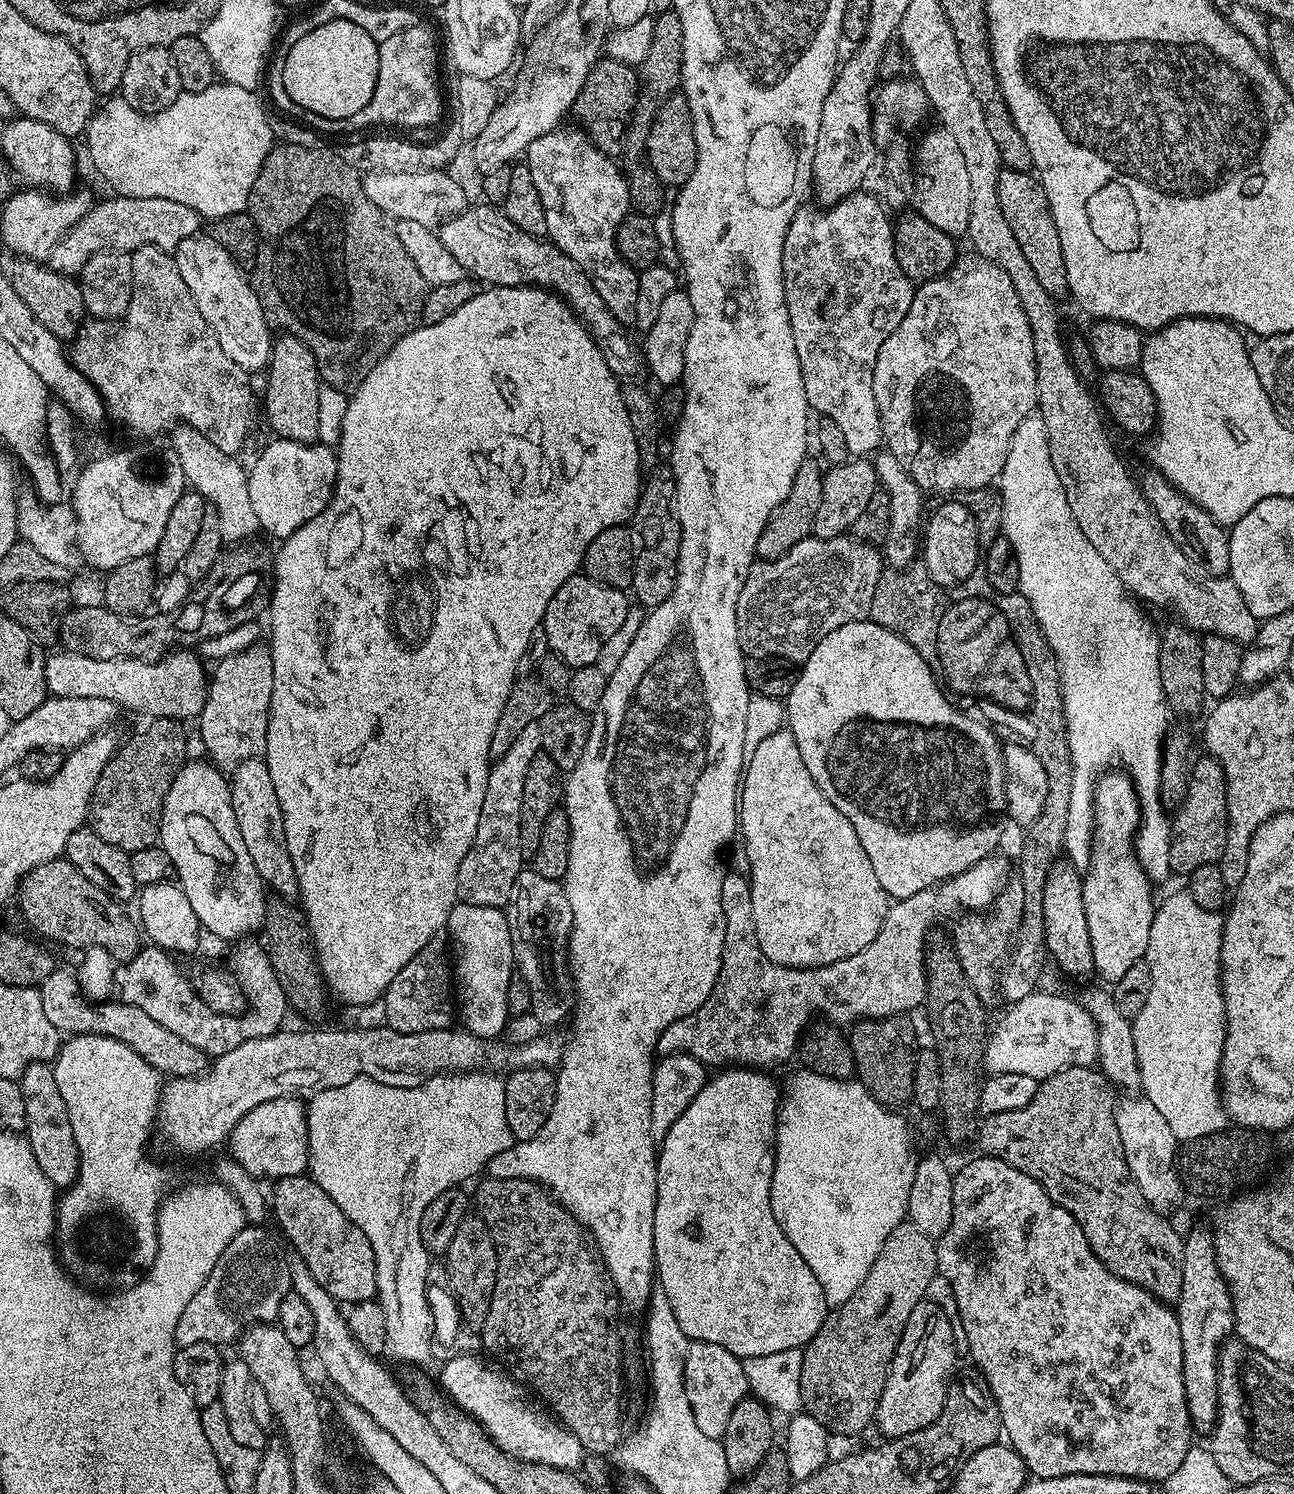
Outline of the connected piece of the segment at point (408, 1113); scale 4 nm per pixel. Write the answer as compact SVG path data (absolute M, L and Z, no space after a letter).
M477 1070L432 1076L424 1084L413 1088L399 1088L398 1086L386 1086L382 1082L371 1080L368 1076L359 1076L354 1078L352 1085L338 1086L334 1090L322 1090L316 1096L311 1097L307 1101L306 1111L308 1113L308 1172L311 1179L316 1180L318 1186L322 1186L322 1190L326 1190L326 1194L330 1194L330 1198L334 1198L334 1202L338 1202L342 1214L346 1214L346 1218L350 1218L350 1222L354 1222L354 1226L358 1226L358 1230L362 1230L362 1234L366 1234L366 1238L370 1238L370 1246L374 1250L378 1301L385 1310L386 1316L387 1355L392 1355L394 1359L401 1360L404 1364L424 1364L427 1360L431 1361L433 1359L432 1317L434 1314L428 1308L430 1253L426 1250L426 1246L422 1246L420 1219L426 1206L430 1206L430 1202L434 1202L434 1198L438 1198L438 1194L442 1194L442 1190L450 1190L463 1185L465 1183L463 1180L468 1180L471 1176L479 1177L487 1169L490 1158L494 1158L494 1154L502 1154L504 1150L512 1147L514 1143L512 1131L504 1118L506 1114L504 1080L495 1072Z

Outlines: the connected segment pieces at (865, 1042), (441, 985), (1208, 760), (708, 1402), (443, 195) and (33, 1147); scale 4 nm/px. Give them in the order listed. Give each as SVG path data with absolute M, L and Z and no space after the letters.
M899 1015L885 1016L883 1020L857 1020L847 1033L848 1045L852 1048L856 1063L855 1075L883 1108L900 1110L903 1104L913 1103L914 1062L918 1043L911 1032L911 1022Z
M443 935L435 936L430 943L422 946L422 950L418 950L418 954L414 954L402 970L398 970L398 978L394 978L392 985L384 991L383 1004L387 1027L402 1034L453 1027L454 968Z
M1201 756L1201 760L1193 768L1191 765L1187 773L1186 787L1179 801L1180 809L1174 812L1171 819L1170 866L1172 872L1182 878L1188 878L1200 866L1217 863L1222 858L1222 849L1226 847L1226 774L1213 756Z
M694 1340L689 1343L684 1363L684 1389L686 1398L690 1401L690 1410L694 1410L694 1422L698 1422L698 1430L710 1438L720 1440L726 1430L726 1422L730 1422L730 1413L738 1402L742 1402L749 1395L748 1382L744 1373L744 1360L733 1349L723 1348L714 1342Z
M444 170L435 172L369 172L362 183L366 190L366 198L378 206L393 221L409 220L422 222L429 226L439 225L450 216L469 207L470 200L464 188Z
M37 1063L26 1066L18 1083L22 1090L22 1098L26 1102L24 1132L30 1150L38 1166L42 1166L42 1174L46 1174L46 1178L50 1178L52 1184L67 1190L76 1183L76 1173L80 1170L80 1155L76 1153L74 1130L70 1126L70 1114L66 1110L66 1102L62 1102L58 1082L54 1082L52 1064Z

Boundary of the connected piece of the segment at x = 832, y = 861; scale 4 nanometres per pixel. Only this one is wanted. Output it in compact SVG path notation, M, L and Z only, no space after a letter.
M781 730L770 734L770 738L762 738L758 746L751 749L742 773L742 783L738 797L738 832L744 835L744 852L748 855L746 875L752 885L752 917L754 930L758 938L758 946L762 946L762 954L770 958L770 962L778 962L787 968L820 968L824 964L833 964L842 958L850 958L850 954L858 954L858 950L866 950L874 938L878 938L878 930L882 930L882 922L888 913L890 898L886 890L882 890L882 882L874 874L874 866L870 866L870 858L866 858L866 850L862 850L862 842L858 842L858 834L854 834L854 826L850 826L850 818L818 790L818 782L810 778L810 770L806 770L806 762L802 762L802 754L798 754L798 742L794 742L794 734Z

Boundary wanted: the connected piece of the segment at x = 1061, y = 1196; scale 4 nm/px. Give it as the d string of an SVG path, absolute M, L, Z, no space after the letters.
M1095 1067L1064 1068L1060 1072L1055 1072L1052 1076L1048 1076L1046 1079L1039 1081L1034 1098L1029 1104L1022 1106L1022 1110L1010 1110L1002 1114L984 1116L978 1124L978 1136L980 1132L979 1151L985 1156L993 1156L1002 1162L1006 1162L1010 1166L1014 1166L1018 1170L1022 1170L1022 1174L1030 1174L1030 1178L1034 1178L1038 1181L1042 1186L1042 1190L1046 1190L1046 1194L1050 1194L1050 1198L1054 1202L1058 1202L1058 1206L1062 1206L1070 1214L1074 1214L1078 1226L1082 1226L1082 1234L1086 1234L1086 1242L1090 1242L1090 1250L1094 1250L1096 1257L1099 1258L1114 1275L1118 1278L1122 1278L1126 1282L1134 1282L1138 1286L1142 1286L1147 1292L1152 1293L1153 1296L1157 1296L1157 1298L1163 1300L1165 1304L1172 1306L1175 1305L1182 1290L1184 1236L1181 1235L1181 1233L1176 1233L1175 1230L1164 1221L1167 1219L1165 1219L1161 1213L1154 1211L1146 1202L1146 1198L1142 1198L1142 1190L1138 1190L1138 1186L1126 1166L1126 1158L1122 1150L1122 1138L1118 1134L1118 1126L1116 1125L1116 1106L1118 1100L1117 1097L1112 1097L1112 1092L1114 1093L1114 1088L1108 1077Z

